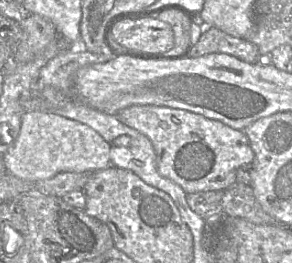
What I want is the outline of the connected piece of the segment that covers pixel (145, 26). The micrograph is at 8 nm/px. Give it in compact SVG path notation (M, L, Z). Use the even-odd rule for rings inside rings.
M162 19L120 21L108 30L108 34L114 43L145 55L162 55L174 46L173 30Z

